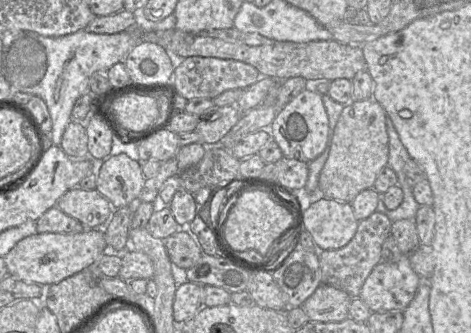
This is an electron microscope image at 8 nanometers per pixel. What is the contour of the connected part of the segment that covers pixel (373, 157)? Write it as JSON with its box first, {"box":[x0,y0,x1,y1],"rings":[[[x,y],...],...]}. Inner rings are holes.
{"box":[319,98,388,204],"rings":[[[373,98],[344,104],[334,129],[328,159],[319,177],[319,188],[325,198],[351,204],[360,192],[373,188],[378,175],[388,165],[386,119],[386,111]]]}

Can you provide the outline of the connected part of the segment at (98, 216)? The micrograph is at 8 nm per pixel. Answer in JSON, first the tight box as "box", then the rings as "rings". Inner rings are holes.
{"box":[56,189,114,229],"rings":[[[71,189],[59,199],[56,207],[80,221],[85,229],[102,228],[114,212],[110,202],[96,189]]]}

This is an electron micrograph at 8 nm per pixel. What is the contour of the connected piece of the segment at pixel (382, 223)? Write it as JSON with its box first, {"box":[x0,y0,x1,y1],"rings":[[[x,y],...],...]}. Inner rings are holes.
{"box":[319,212,393,299],"rings":[[[374,212],[359,222],[356,234],[343,248],[319,252],[322,285],[345,291],[352,299],[358,298],[362,286],[373,269],[381,262],[381,249],[390,235],[393,222],[381,212]]]}

